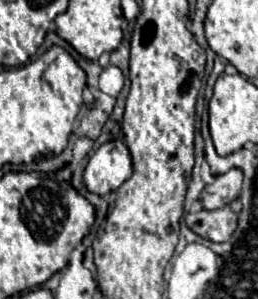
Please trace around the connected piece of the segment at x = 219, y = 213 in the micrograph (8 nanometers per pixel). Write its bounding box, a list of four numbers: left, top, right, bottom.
[185,206,237,242]

